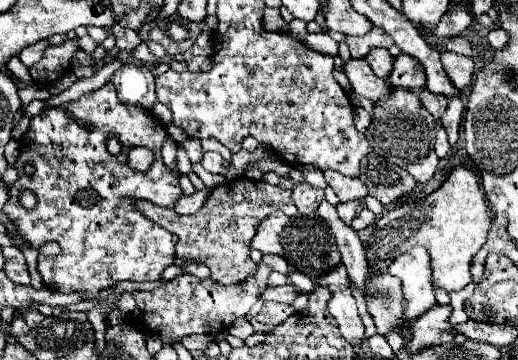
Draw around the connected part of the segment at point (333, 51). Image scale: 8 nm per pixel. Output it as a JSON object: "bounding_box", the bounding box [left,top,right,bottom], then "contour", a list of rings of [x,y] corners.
{"bounding_box":[304,35,338,57],"contour":[[[308,35],[304,43],[312,49],[320,51],[320,53],[326,53],[326,55],[332,55],[332,57],[338,55],[338,43],[330,35]]]}

